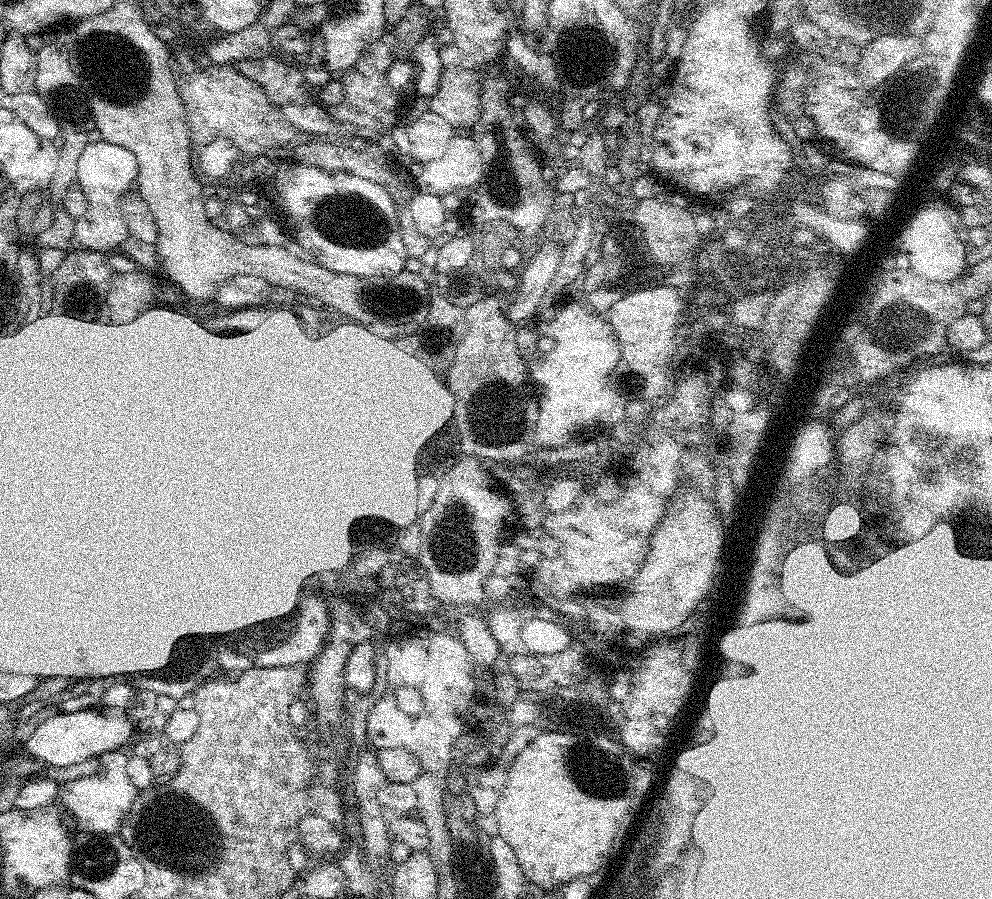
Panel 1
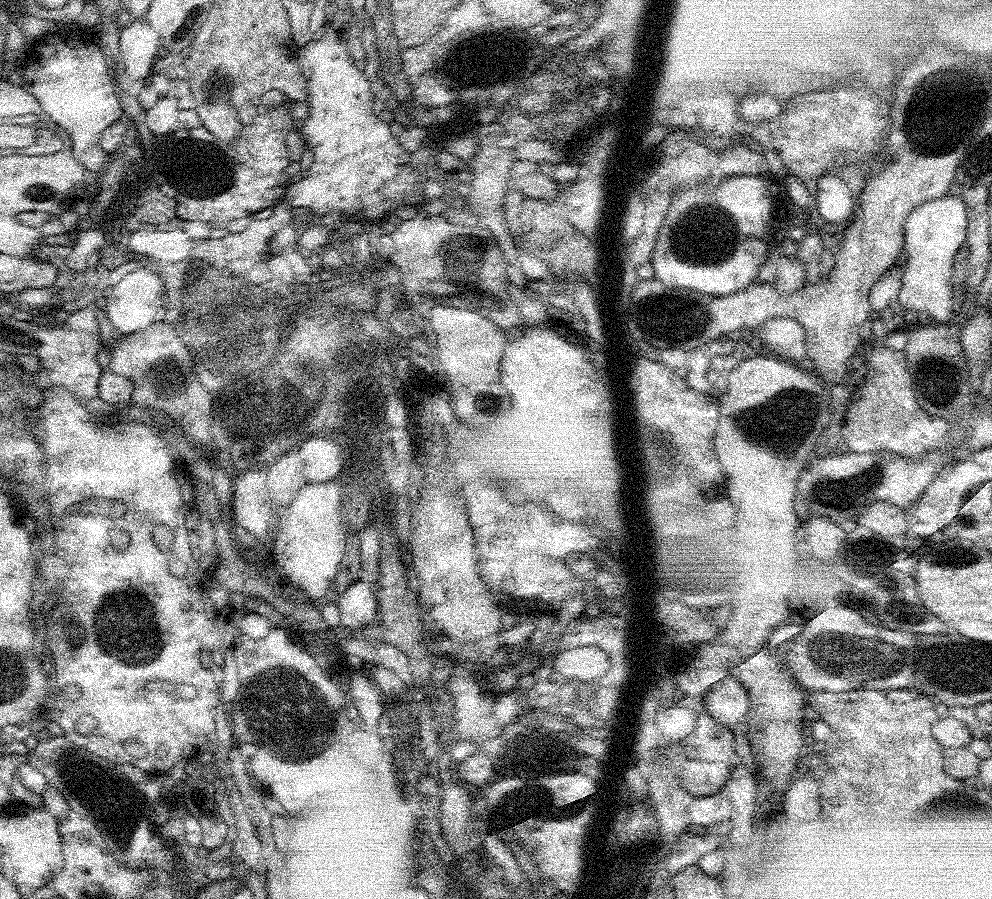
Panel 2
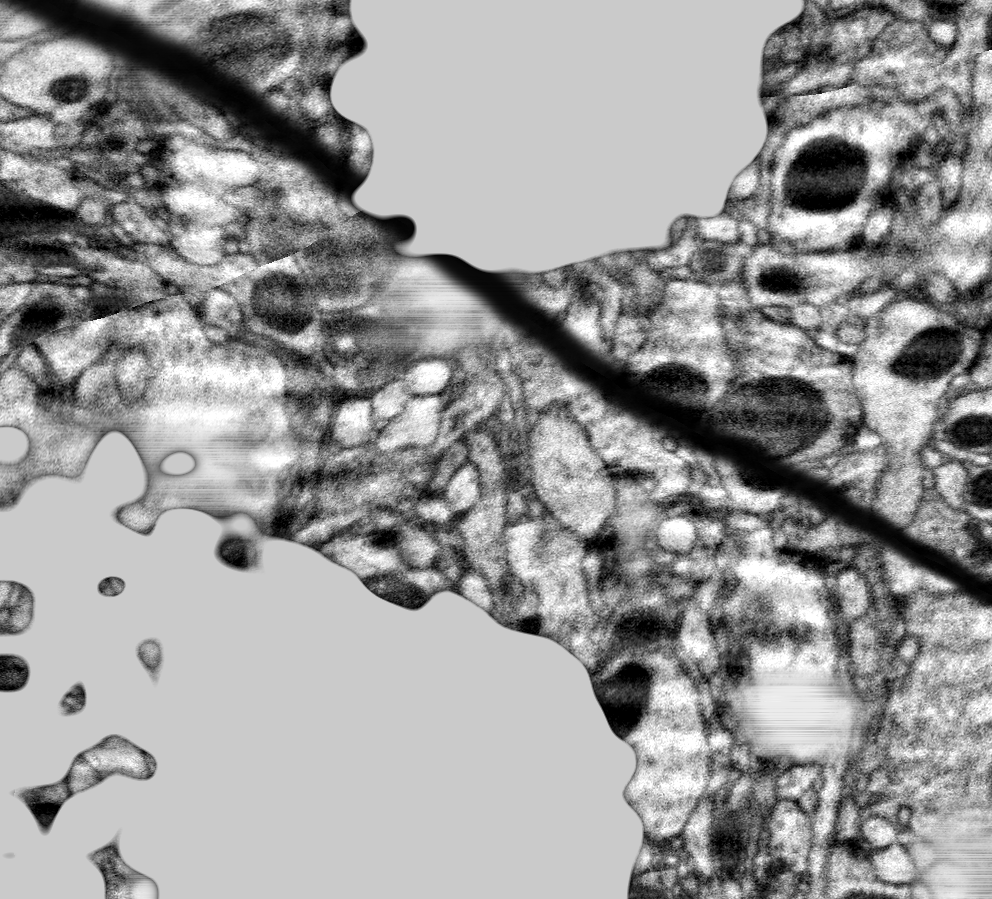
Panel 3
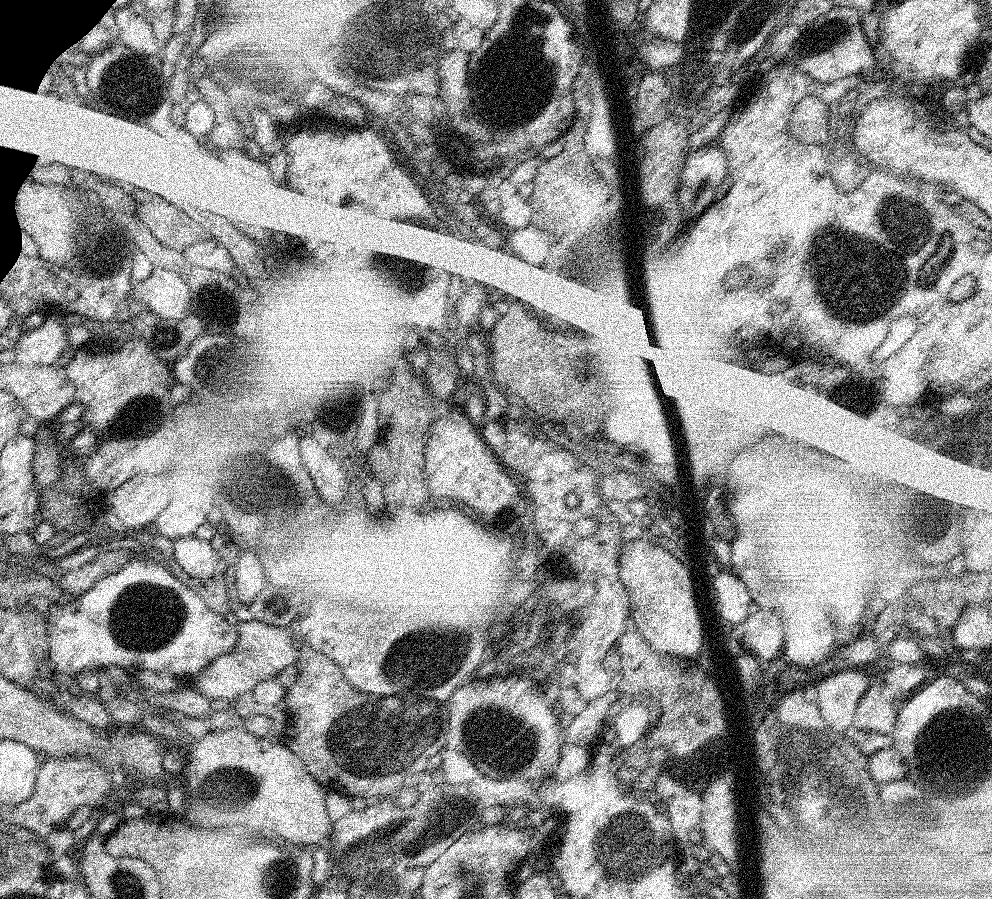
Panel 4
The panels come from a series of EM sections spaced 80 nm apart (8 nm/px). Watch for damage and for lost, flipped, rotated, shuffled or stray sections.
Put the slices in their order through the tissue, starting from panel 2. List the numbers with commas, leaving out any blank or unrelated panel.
2, 1, 3, 4

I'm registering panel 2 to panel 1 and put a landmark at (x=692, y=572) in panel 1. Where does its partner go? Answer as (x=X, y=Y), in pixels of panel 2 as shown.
(x=440, y=586)

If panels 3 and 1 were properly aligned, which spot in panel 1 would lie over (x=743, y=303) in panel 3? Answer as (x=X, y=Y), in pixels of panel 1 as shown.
(x=435, y=322)

